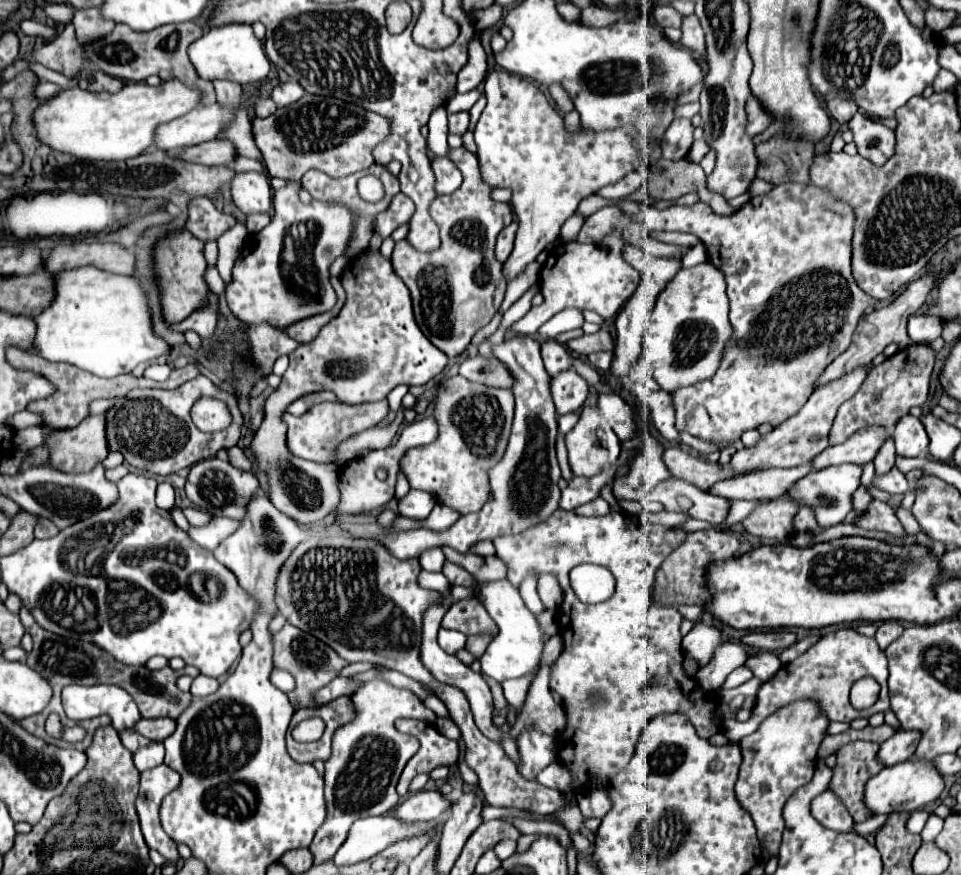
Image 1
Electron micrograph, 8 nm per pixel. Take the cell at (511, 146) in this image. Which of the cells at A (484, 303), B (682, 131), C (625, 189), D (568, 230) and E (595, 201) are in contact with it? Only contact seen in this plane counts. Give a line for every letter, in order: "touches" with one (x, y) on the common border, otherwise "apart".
A: touches (481, 173)
B: apart
C: touches (614, 182)
D: touches (563, 224)
E: touches (581, 201)

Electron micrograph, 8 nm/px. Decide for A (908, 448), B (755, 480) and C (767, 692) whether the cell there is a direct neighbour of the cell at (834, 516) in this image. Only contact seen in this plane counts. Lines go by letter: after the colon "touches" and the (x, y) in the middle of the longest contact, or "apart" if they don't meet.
A: apart
B: touches (797, 480)
C: apart

